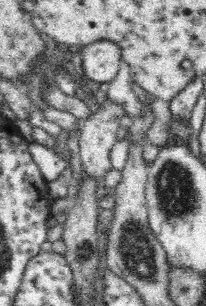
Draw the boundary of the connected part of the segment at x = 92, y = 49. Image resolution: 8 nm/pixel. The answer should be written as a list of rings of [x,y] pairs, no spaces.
[[[102,40],[84,46],[80,52],[82,52],[82,66],[86,80],[108,84],[118,76],[122,64],[122,50],[116,44]]]

